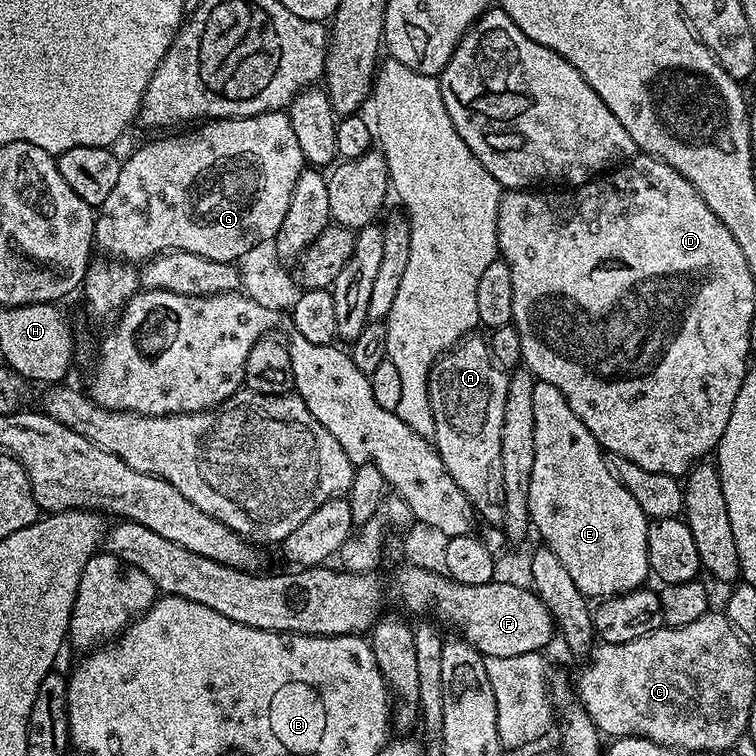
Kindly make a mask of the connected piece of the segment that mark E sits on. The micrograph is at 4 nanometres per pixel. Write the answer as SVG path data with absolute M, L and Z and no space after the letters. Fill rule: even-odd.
M541 380L534 386L534 474L530 477L528 509L535 535L537 532L544 539L541 540L543 547L558 554L583 596L621 596L624 592L633 592L645 583L644 579L649 579L648 515L638 506L638 498L618 482L600 443L582 426L582 418L570 410L570 402L562 398L562 390Z

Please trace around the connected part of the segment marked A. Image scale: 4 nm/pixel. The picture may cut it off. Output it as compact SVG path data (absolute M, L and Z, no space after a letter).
M469 335L437 358L428 375L430 406L434 410L434 443L444 468L472 503L475 515L488 524L500 526L504 522L502 418L506 415L509 373L496 363L489 341L476 335Z

